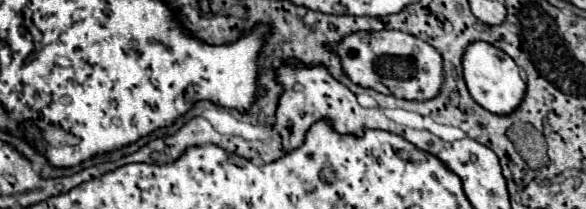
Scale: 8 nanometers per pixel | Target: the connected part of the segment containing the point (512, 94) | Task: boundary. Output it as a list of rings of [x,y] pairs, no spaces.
[[[472,42],[464,52],[462,66],[464,66],[466,86],[472,94],[472,98],[482,108],[486,108],[488,112],[498,114],[498,116],[514,114],[520,108],[520,102],[524,100],[526,82],[520,78],[520,68],[506,52],[494,48],[488,42]]]

